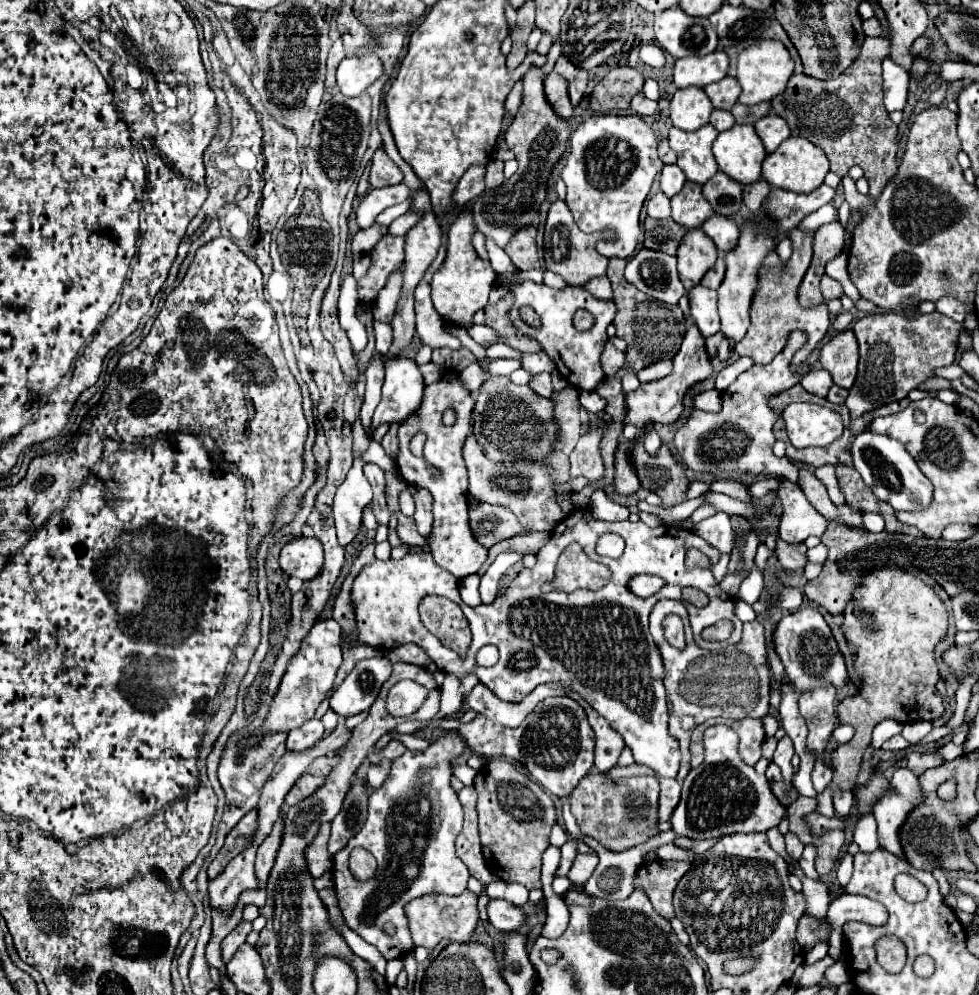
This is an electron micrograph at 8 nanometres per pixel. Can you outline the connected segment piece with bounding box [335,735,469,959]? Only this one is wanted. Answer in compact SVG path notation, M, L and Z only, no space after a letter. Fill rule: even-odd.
M447 735L435 739L425 751L405 751L395 759L387 781L369 797L365 827L335 855L335 871L347 881L347 895L337 895L341 915L349 929L375 945L385 959L399 959L415 949L403 909L405 903L427 893L459 895L467 889L469 871L455 855L455 839L437 835L441 827L439 787L451 785L453 759L463 749L465 741L461 735ZM355 847L369 849L377 859L377 875L371 881L357 881L347 867L349 853ZM387 921L397 927L393 937L383 933Z

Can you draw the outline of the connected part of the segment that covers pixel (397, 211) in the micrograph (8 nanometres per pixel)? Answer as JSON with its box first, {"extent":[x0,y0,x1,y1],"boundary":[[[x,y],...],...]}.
{"extent":[375,199,411,226],"boundary":[[[407,199],[400,204],[388,207],[377,216],[375,222],[379,223],[380,225],[389,226],[393,220],[405,214],[409,210],[410,205],[411,205],[410,199]]]}

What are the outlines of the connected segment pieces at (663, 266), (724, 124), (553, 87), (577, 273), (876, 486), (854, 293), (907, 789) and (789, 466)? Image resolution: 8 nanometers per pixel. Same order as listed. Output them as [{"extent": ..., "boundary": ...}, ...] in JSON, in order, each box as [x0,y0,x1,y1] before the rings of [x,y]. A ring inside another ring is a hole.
[{"extent":[625,249,687,305],"boundary":[[[641,249],[633,259],[629,259],[625,277],[645,295],[669,305],[677,305],[679,299],[687,295],[677,277],[677,259],[659,251]]]},{"extent":[711,109,735,131],"boundary":[[[715,109],[711,113],[711,125],[717,129],[717,131],[727,131],[731,125],[735,125],[735,119],[729,111],[723,111],[723,109]]]},{"extent":[543,73,573,119],"boundary":[[[549,73],[545,77],[543,91],[545,91],[547,101],[555,109],[555,113],[563,119],[571,119],[573,107],[571,107],[571,101],[567,99],[567,83],[563,83],[563,77],[555,75],[555,73]]]},{"extent":[545,199,609,285],"boundary":[[[557,199],[551,205],[547,215],[547,225],[545,225],[545,265],[549,271],[561,275],[569,285],[583,285],[591,277],[605,275],[609,259],[595,251],[597,241],[599,235],[587,235],[579,231],[569,207],[561,199]]]},{"extent":[851,431,933,511],"boundary":[[[863,431],[855,435],[853,445],[851,445],[851,455],[853,455],[853,465],[863,477],[865,485],[871,485],[873,493],[889,503],[893,509],[905,509],[905,511],[915,511],[919,507],[927,507],[931,503],[933,487],[931,481],[921,473],[917,467],[915,459],[907,453],[905,445],[895,441],[889,435],[873,433],[873,431]]]},{"extent":[827,253,859,301],"boundary":[[[841,253],[839,257],[835,257],[833,263],[827,265],[827,275],[833,277],[833,279],[837,279],[837,281],[841,281],[845,295],[849,295],[853,301],[859,299],[859,291],[853,287],[851,279],[849,279],[849,273],[847,273],[847,255],[845,253]]]},{"extent":[875,767,923,859],"boundary":[[[901,767],[893,773],[891,779],[891,787],[893,791],[887,793],[881,801],[883,807],[875,807],[875,819],[879,825],[879,847],[887,849],[889,853],[897,855],[899,859],[905,859],[903,847],[901,847],[901,827],[907,819],[907,815],[923,803],[923,791],[919,785],[919,779],[913,771],[909,771],[907,767]]]},{"extent":[675,331,806,481],"boundary":[[[794,331],[789,336],[787,347],[769,365],[753,365],[749,371],[741,373],[737,381],[731,383],[723,393],[723,409],[719,413],[693,411],[693,415],[675,435],[675,447],[689,469],[709,473],[717,479],[731,473],[749,471],[797,481],[797,467],[787,457],[777,459],[771,451],[775,443],[773,425],[777,421],[777,415],[769,409],[767,401],[773,395],[773,375],[793,373],[789,369],[791,359],[795,351],[805,344],[806,339],[806,333]]]}]

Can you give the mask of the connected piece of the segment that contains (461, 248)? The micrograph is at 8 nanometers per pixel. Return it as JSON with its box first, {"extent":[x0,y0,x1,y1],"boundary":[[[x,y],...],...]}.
{"extent":[431,211,497,327],"boundary":[[[463,211],[457,221],[449,229],[449,243],[447,243],[447,257],[441,265],[441,269],[433,275],[431,283],[431,299],[441,317],[447,321],[469,327],[471,317],[475,311],[483,309],[489,301],[489,293],[497,283],[497,273],[477,255],[477,251],[471,245],[475,225],[473,225],[473,215],[469,211]]]}

